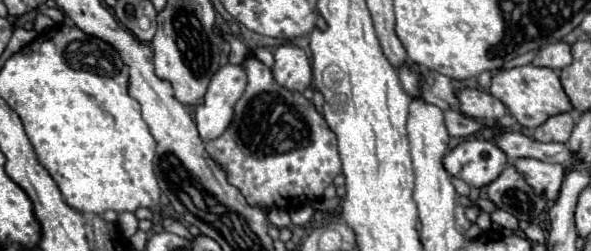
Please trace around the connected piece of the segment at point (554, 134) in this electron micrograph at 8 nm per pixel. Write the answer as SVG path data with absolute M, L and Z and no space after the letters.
M557 113L551 115L543 125L539 125L533 131L533 137L539 141L555 141L555 143L565 143L571 137L571 131L575 127L573 115L571 113Z

